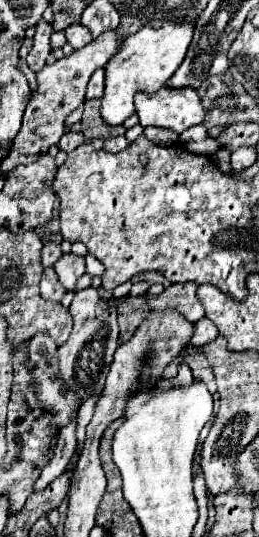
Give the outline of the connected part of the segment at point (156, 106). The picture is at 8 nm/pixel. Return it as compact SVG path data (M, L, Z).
M161 87L153 95L139 91L135 95L135 111L143 127L167 127L175 133L181 133L191 125L199 125L205 117L197 91L189 87Z

